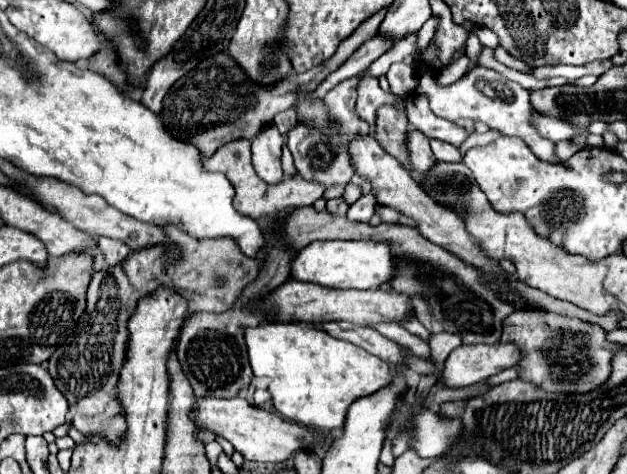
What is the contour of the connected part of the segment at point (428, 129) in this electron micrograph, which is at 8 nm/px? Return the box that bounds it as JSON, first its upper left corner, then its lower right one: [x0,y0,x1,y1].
[406,94,468,145]

